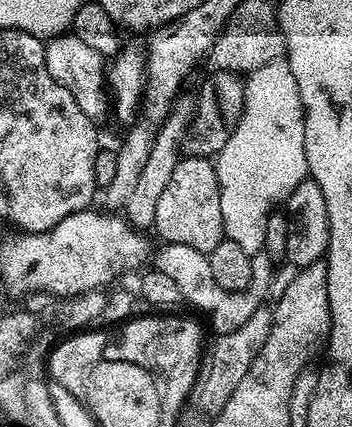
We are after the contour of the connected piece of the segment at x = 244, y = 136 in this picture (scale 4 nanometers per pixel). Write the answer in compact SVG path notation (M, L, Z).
M286 58L282 60L274 60L273 62L265 62L265 66L261 66L257 70L253 70L246 77L244 88L244 108L240 114L240 118L231 129L231 136L225 144L225 148L221 150L218 156L214 157L213 163L217 170L217 178L219 179L219 189L221 190L221 214L223 215L223 234L224 237L245 250L246 254L254 257L256 253L264 251L263 243L265 242L265 230L267 229L267 219L276 211L275 208L282 205L289 198L289 194L293 194L293 190L297 190L297 186L302 180L308 179L309 173L307 163L305 162L305 118L303 117L303 103L301 102L301 90L297 90L297 78L293 78L293 70L289 66Z

